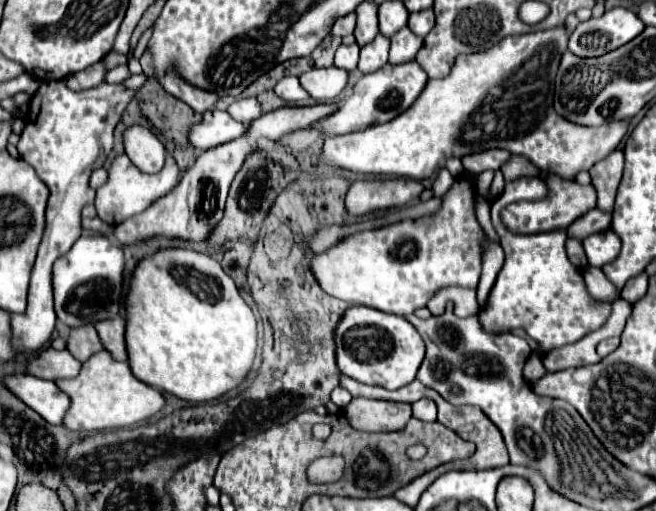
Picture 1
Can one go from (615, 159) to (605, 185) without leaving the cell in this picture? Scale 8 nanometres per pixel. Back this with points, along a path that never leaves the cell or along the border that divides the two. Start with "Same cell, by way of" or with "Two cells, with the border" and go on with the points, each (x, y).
Same cell, by way of (616, 174)

